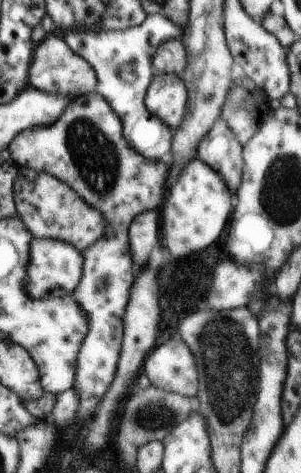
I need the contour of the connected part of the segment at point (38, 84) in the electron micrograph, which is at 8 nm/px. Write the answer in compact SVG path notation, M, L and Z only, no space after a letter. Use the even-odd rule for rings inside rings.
M50 34L35 46L29 69L29 86L72 99L94 92L97 88L97 75L86 59L70 49L62 34Z

